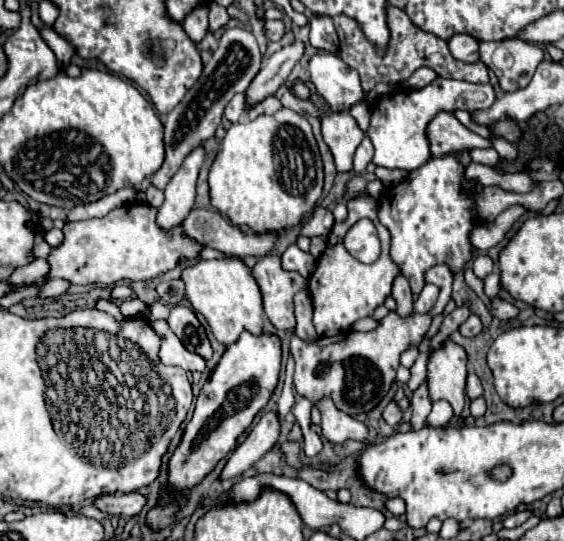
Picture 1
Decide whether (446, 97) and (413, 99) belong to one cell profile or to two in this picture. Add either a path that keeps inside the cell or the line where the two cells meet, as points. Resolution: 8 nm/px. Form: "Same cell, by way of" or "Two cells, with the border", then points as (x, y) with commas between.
Same cell, by way of (430, 103)

